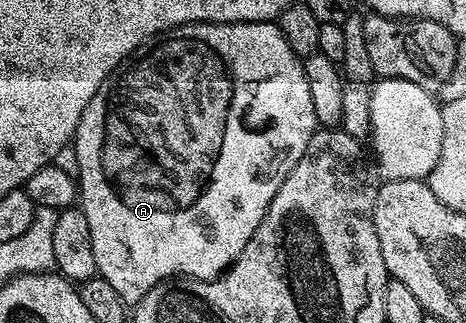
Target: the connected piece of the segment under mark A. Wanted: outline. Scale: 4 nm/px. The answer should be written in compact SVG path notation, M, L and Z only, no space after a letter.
M199 21L193 25L177 25L176 28L167 30L159 39L153 39L141 45L135 53L121 61L119 67L110 74L107 81L102 83L102 87L98 87L98 95L94 95L94 99L90 99L86 111L82 111L82 119L78 123L74 138L77 169L75 169L75 172L78 174L79 186L78 208L86 215L86 223L90 223L90 243L94 247L94 263L96 264L97 274L102 279L106 279L106 283L110 283L110 287L114 287L114 291L118 291L118 295L125 303L135 303L141 301L159 281L169 279L212 281L220 274L226 273L228 268L240 258L246 243L250 243L250 239L254 235L258 223L262 223L274 195L278 195L286 175L290 175L290 171L294 171L294 163L298 163L298 159L302 159L302 155L306 151L306 143L310 143L310 139L317 128L314 102L310 99L310 83L306 83L306 75L304 74L304 62L297 57L296 52L290 47L290 43L286 43L286 35L282 35L276 21L255 21L254 23L202 23Z

